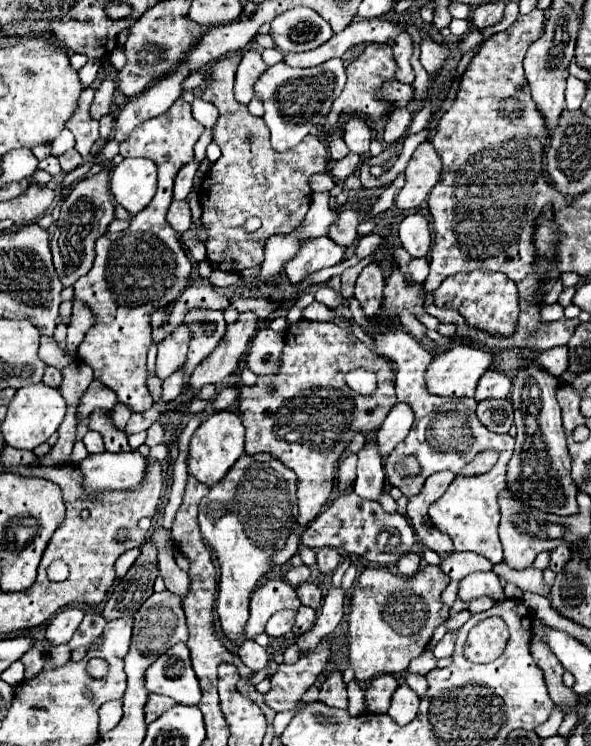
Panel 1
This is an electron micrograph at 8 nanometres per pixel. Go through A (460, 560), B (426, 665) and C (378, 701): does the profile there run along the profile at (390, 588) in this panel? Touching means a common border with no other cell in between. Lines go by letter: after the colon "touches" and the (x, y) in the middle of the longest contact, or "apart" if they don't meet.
A: touches (445, 573)
B: touches (415, 658)
C: touches (377, 676)

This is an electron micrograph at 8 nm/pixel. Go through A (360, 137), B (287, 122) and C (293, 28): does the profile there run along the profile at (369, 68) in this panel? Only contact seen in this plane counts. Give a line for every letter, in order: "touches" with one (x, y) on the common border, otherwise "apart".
A: touches (360, 117)
B: touches (338, 96)
C: apart

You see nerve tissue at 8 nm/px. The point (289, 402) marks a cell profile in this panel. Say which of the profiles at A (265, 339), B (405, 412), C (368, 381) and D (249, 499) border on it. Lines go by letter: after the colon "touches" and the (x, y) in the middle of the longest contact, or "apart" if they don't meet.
A: touches (279, 360)
B: touches (385, 418)
C: touches (354, 390)
D: touches (294, 477)

